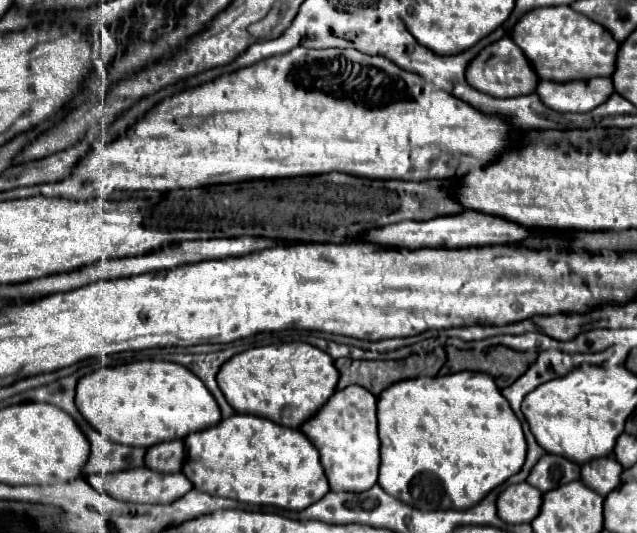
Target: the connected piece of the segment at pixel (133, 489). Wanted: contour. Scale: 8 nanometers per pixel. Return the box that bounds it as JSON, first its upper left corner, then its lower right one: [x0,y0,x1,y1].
[88,467,192,503]

